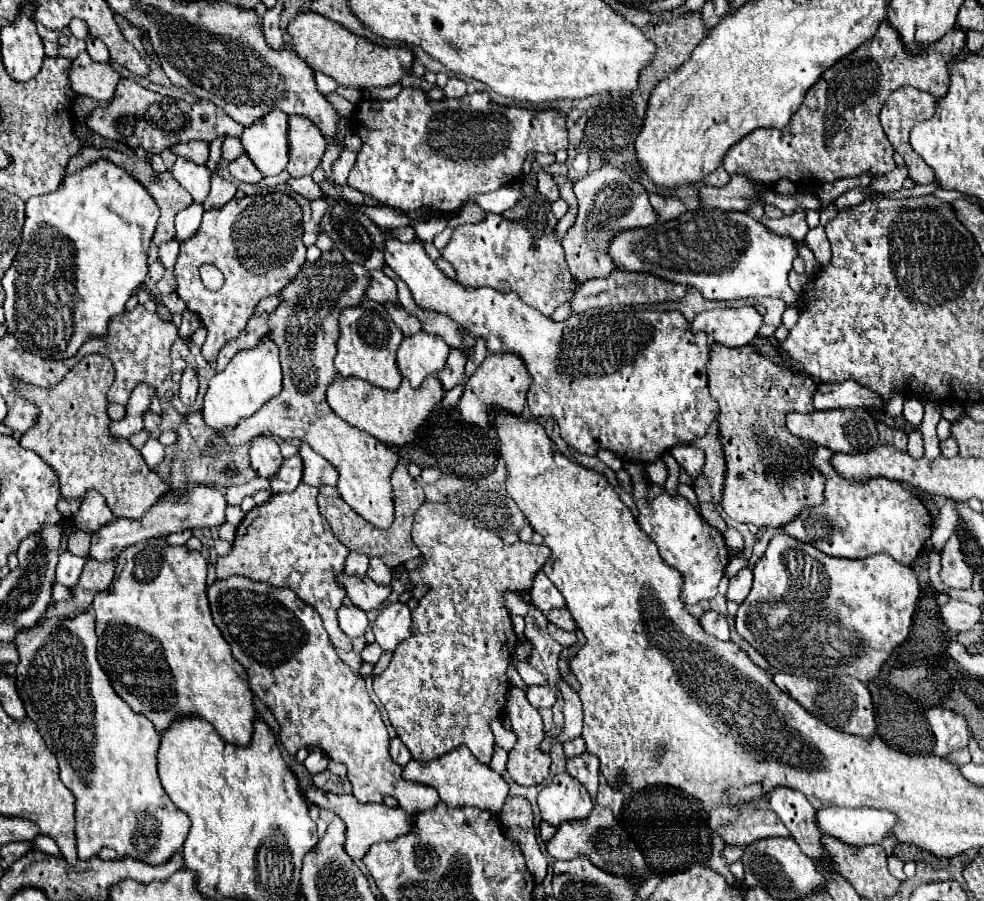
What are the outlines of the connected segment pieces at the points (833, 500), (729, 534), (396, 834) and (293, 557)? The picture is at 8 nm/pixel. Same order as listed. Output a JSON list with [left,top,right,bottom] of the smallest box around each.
[[783,447,933,565],[723,527,744,549],[307,787,413,861],[217,483,351,651]]

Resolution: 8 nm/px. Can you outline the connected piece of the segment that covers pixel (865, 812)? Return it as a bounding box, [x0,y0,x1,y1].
[815,807,899,845]

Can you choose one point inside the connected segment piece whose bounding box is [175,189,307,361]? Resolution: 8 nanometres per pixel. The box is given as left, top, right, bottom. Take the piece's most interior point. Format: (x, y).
(257, 242)

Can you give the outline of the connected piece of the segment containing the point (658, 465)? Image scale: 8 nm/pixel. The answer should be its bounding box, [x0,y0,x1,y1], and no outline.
[645,459,667,485]

